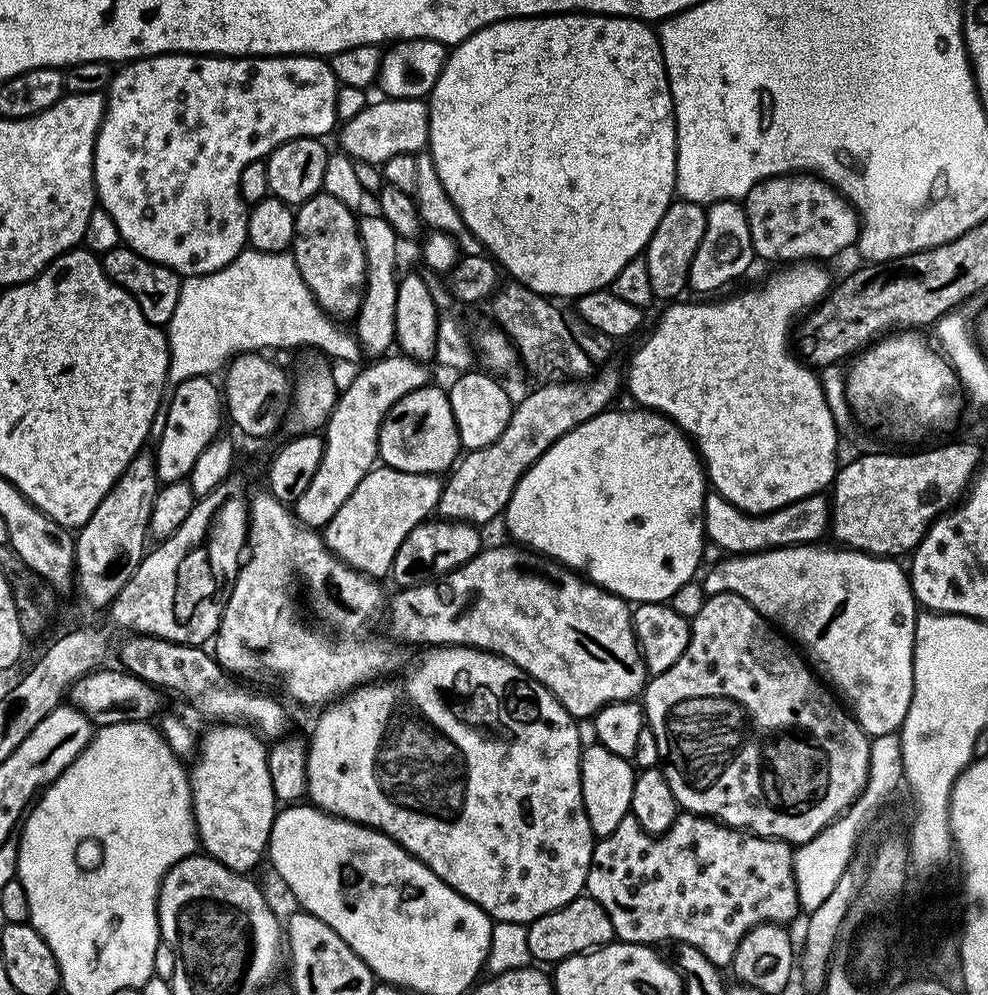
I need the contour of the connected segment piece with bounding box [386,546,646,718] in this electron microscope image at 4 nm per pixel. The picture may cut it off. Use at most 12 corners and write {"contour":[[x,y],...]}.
{"contour":[[523,546],[386,604],[516,664],[574,718],[639,697],[629,601]]}

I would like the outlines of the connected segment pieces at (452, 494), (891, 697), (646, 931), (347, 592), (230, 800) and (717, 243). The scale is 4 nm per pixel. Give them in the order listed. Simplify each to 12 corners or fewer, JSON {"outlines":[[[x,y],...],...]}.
{"outlines":[[[622,376],[541,383],[506,430],[447,473],[439,519],[485,526],[558,438],[611,405]],[[817,542],[729,555],[869,738],[899,733],[918,605],[892,558]],[[681,811],[595,841],[617,941],[724,970],[802,909],[793,845]],[[261,490],[214,637],[327,706],[392,664],[386,595]],[[216,722],[190,764],[203,851],[265,859],[278,801],[269,745]],[[738,200],[707,205],[688,288],[716,292],[754,261]]]}

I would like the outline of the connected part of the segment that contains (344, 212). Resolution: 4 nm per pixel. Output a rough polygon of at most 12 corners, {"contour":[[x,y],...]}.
{"contour":[[299,205],[290,251],[329,316],[351,321],[366,278],[357,213]]}

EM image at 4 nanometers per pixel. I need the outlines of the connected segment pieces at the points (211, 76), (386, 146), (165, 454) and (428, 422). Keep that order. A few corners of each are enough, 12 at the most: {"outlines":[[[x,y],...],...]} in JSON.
{"outlines":[[[318,56],[125,63],[99,207],[181,277],[245,251],[242,170],[338,124]],[[380,98],[343,121],[361,165],[427,149],[424,100]],[[195,376],[171,389],[154,449],[161,485],[187,478],[221,435],[222,392]],[[396,404],[378,456],[403,472],[444,474],[462,449],[440,404]]]}

